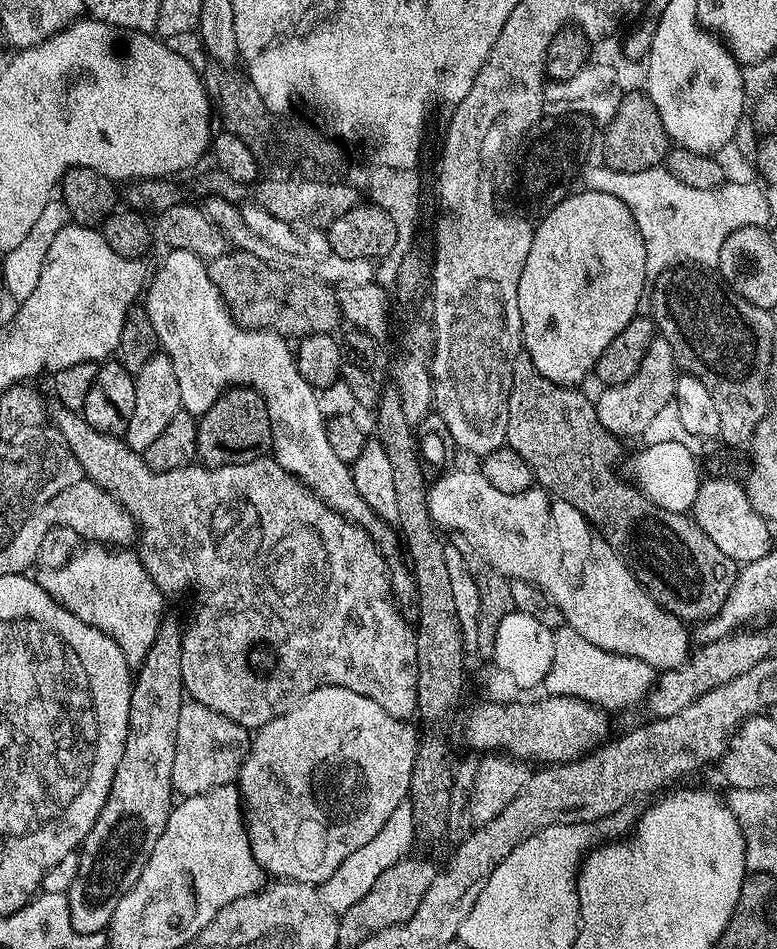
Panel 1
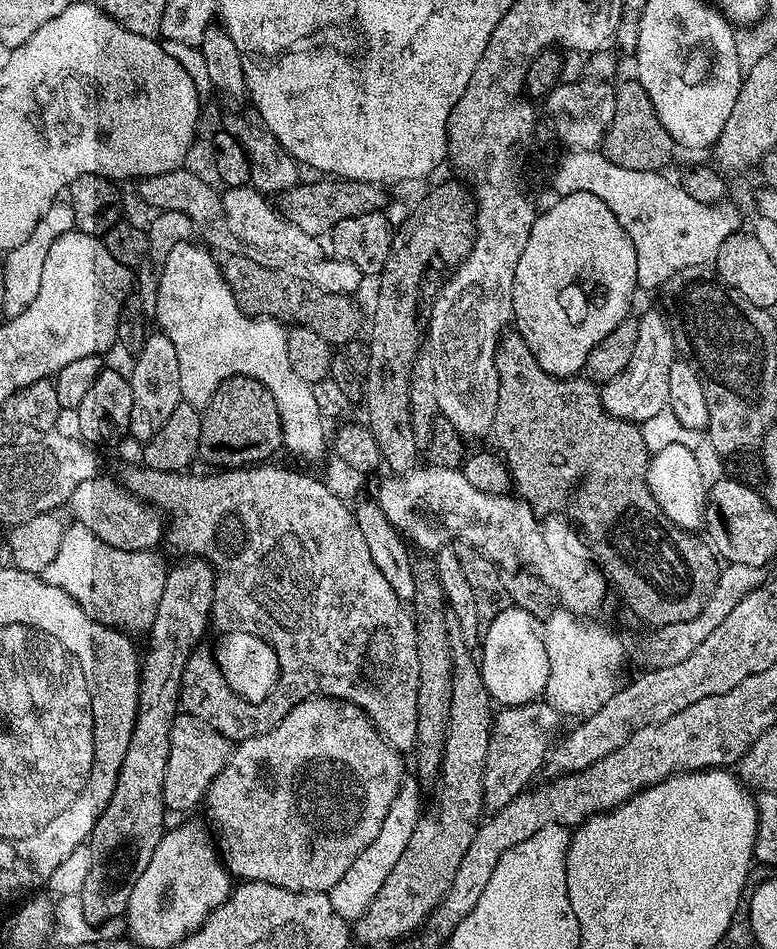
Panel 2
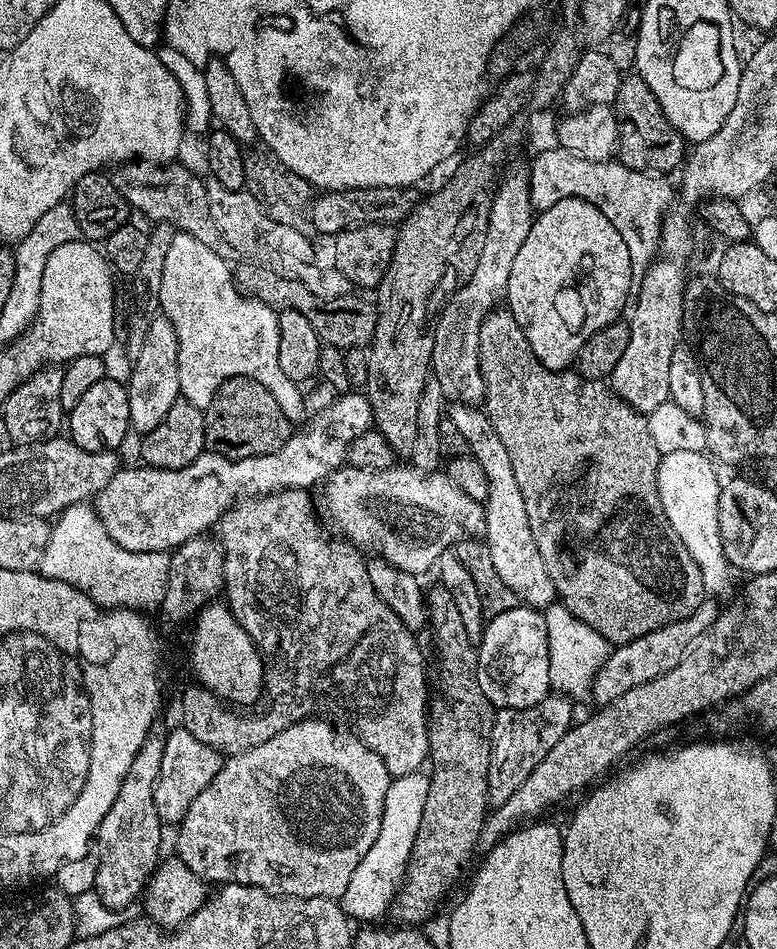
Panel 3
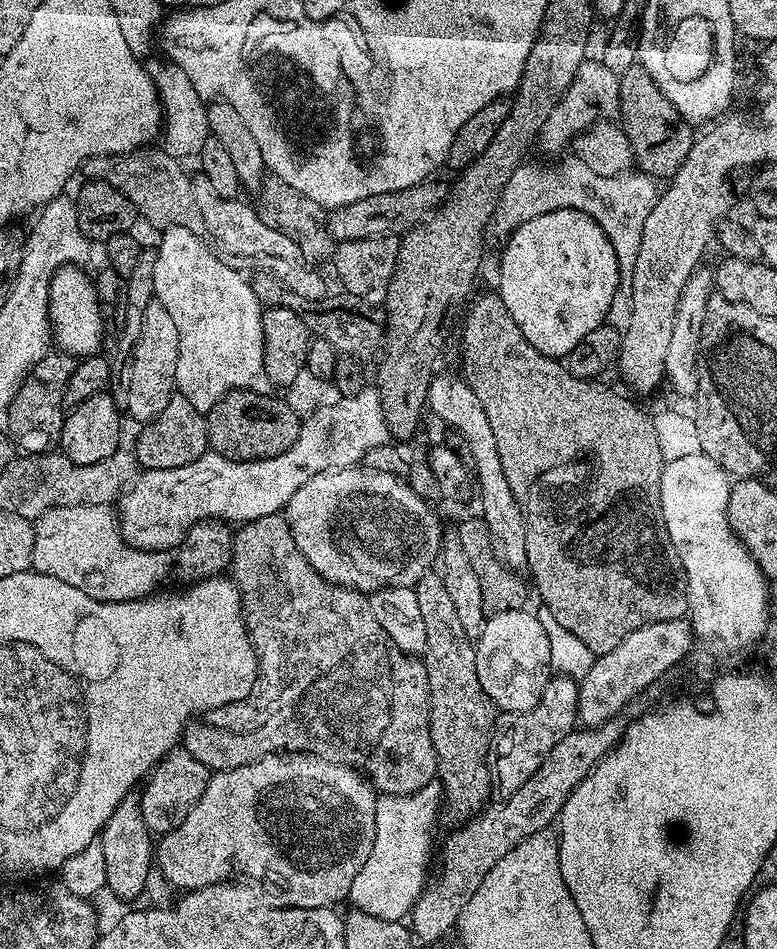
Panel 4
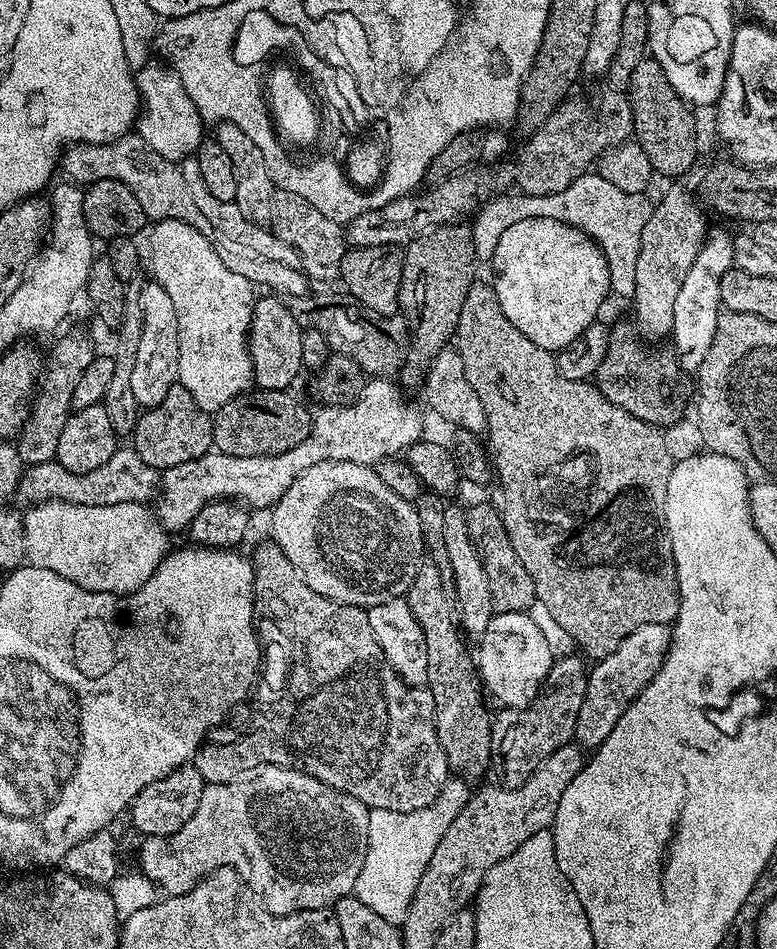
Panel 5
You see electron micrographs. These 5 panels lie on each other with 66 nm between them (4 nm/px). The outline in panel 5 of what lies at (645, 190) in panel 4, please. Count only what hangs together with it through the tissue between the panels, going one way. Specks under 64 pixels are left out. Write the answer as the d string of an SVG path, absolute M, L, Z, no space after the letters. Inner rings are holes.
M599 174L579 176L577 180L570 182L570 186L558 190L556 194L496 196L483 205L471 221L472 249L476 251L477 261L491 261L498 246L498 238L502 238L502 233L509 226L514 226L514 222L522 222L526 218L554 218L571 228L579 228L581 232L588 233L605 254L620 252L623 248L632 250L637 247L640 229L644 227L646 219L645 213L640 213L640 199L637 193L618 190L614 182L606 182L606 178Z

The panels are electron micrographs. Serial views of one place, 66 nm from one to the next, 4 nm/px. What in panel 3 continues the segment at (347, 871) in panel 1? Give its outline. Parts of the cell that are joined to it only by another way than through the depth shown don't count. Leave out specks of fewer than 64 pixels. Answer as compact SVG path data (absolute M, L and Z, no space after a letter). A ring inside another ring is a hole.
M423 771L411 772L393 779L384 795L382 826L378 830L378 838L374 838L374 846L370 846L370 850L366 850L366 855L362 857L362 862L358 862L354 875L346 885L346 894L339 898L338 904L339 907L344 907L345 917L353 916L356 920L364 920L360 922L376 922L379 921L376 920L379 916L389 915L398 887L396 852L403 853L414 846L416 831L418 826L422 826L422 809L426 807L426 794L430 794L430 779Z

